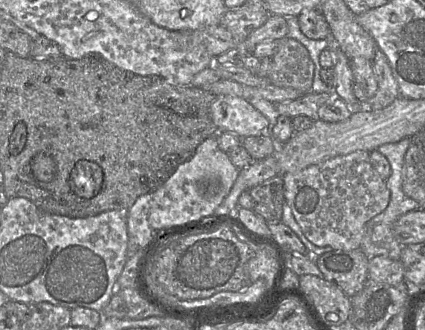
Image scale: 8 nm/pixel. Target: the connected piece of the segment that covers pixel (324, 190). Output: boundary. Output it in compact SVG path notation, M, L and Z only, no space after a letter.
M355 151L283 176L284 197L304 235L318 247L359 249L364 227L389 204L390 191L370 163L369 152Z

